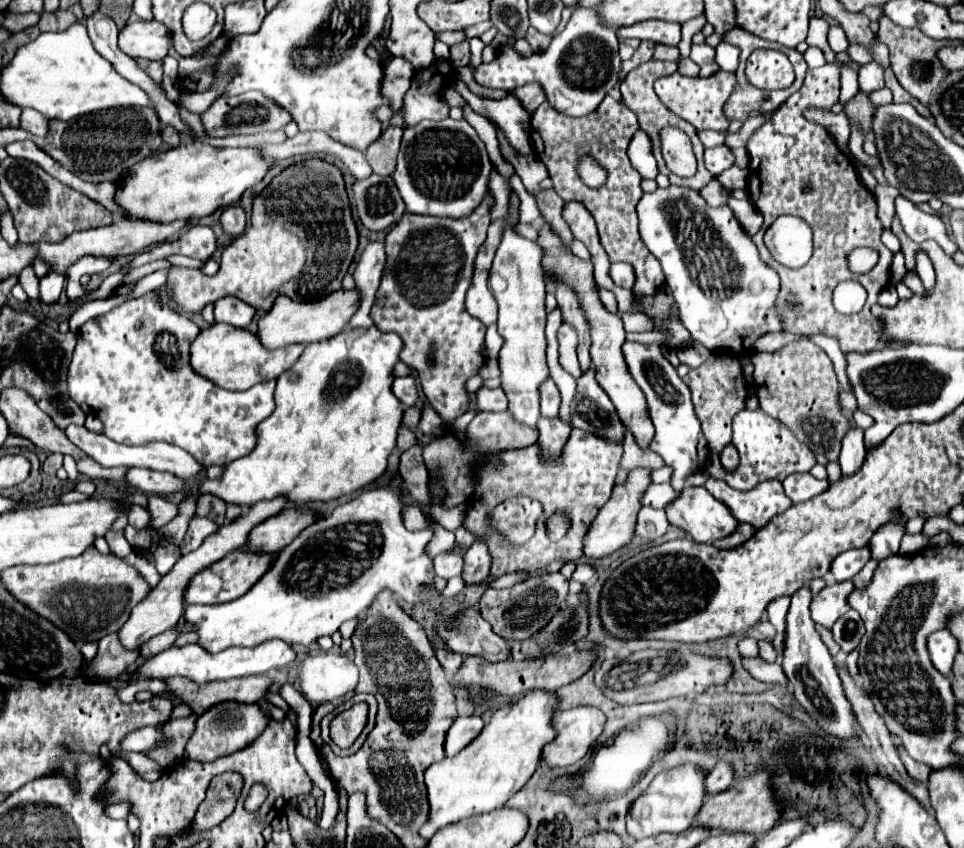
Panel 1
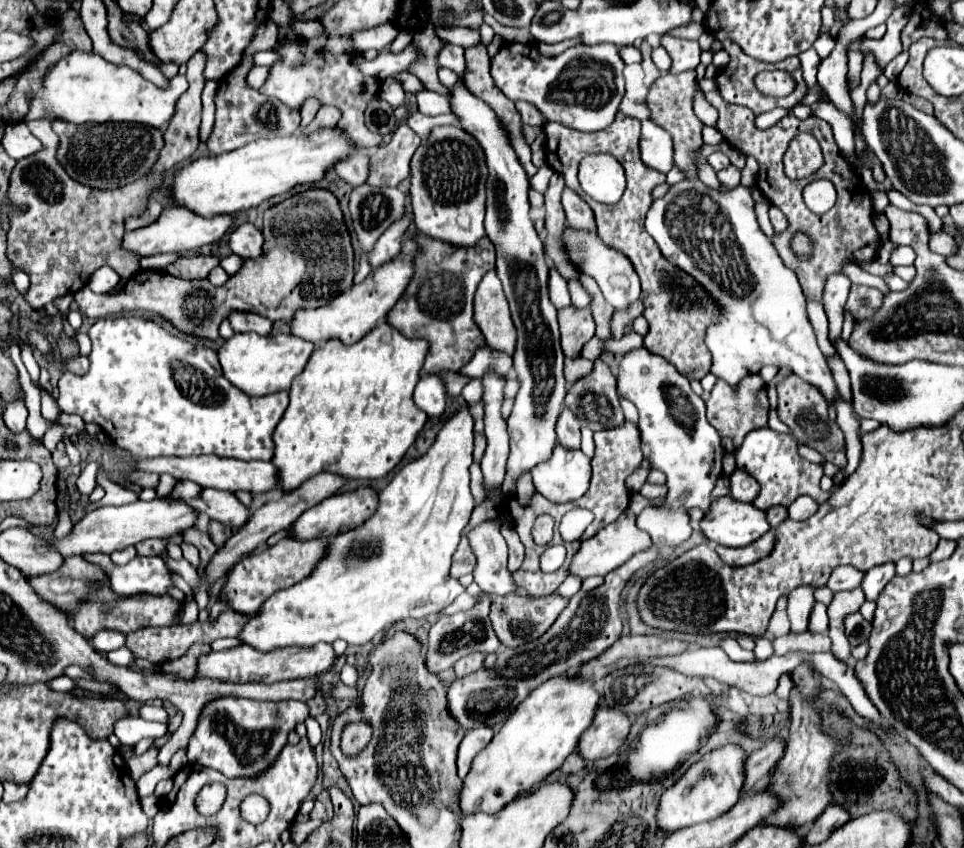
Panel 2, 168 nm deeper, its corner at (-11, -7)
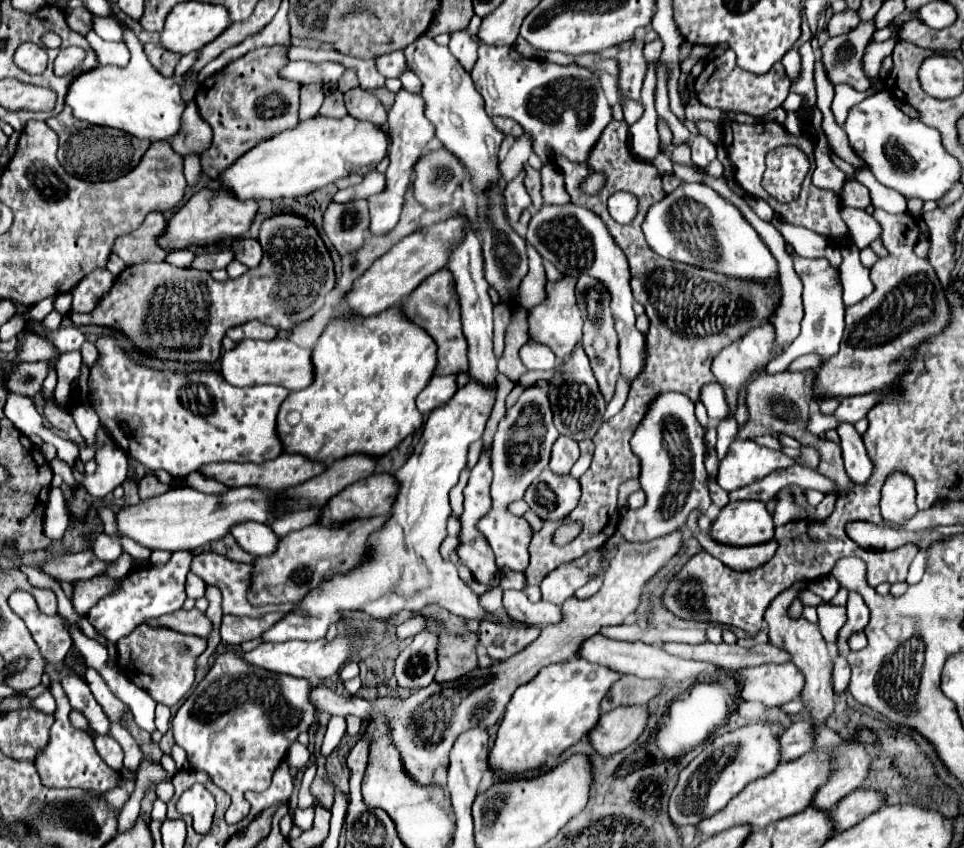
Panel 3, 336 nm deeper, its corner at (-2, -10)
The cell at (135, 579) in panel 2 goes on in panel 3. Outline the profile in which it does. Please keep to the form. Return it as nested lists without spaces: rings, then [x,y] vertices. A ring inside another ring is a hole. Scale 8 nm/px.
[[[181,550],[181,552],[173,552],[171,560],[165,566],[145,564],[145,568],[131,570],[121,580],[121,592],[117,592],[117,596],[105,596],[105,600],[101,600],[97,606],[91,608],[87,620],[109,642],[117,642],[119,638],[133,632],[139,624],[143,624],[151,618],[159,618],[159,616],[171,614],[175,610],[181,610],[183,602],[187,598],[187,594],[185,594],[185,576],[189,572],[191,560],[193,560],[193,554],[187,552],[187,550]]]

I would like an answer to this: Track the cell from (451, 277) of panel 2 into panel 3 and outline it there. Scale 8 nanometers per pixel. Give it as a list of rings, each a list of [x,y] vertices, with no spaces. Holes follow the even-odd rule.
[[[443,268],[441,272],[429,276],[429,280],[421,282],[415,292],[399,304],[399,308],[421,328],[429,332],[429,336],[435,340],[439,346],[437,350],[437,374],[441,376],[451,376],[459,372],[469,370],[469,360],[467,360],[467,340],[461,330],[461,312],[459,312],[459,302],[457,302],[457,292],[453,288],[453,276],[449,276],[449,270]]]

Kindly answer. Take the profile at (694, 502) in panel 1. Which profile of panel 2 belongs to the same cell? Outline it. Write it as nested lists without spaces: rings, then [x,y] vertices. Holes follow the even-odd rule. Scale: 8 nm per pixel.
[[[730,495],[718,497],[710,503],[700,521],[704,537],[724,547],[744,547],[762,537],[770,525],[766,513],[752,503],[742,503]]]

